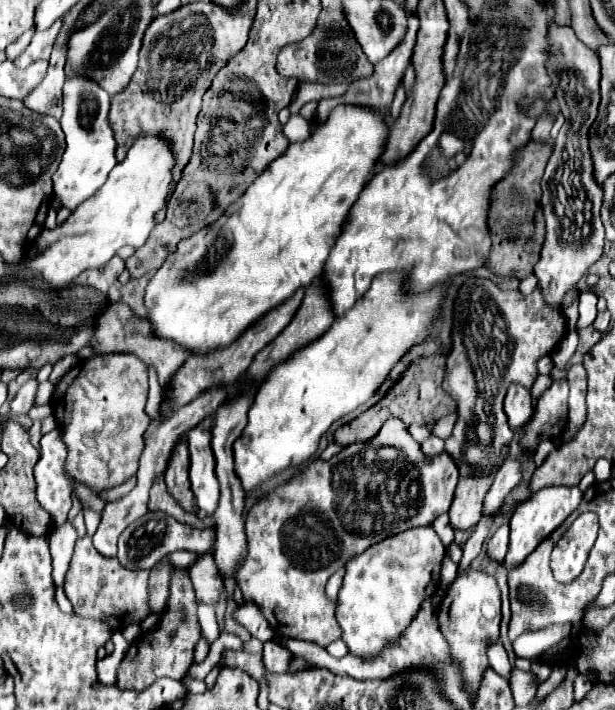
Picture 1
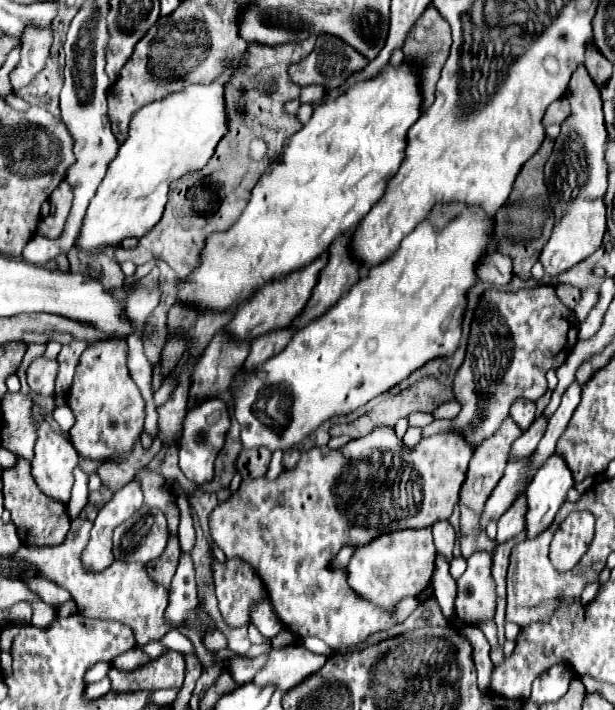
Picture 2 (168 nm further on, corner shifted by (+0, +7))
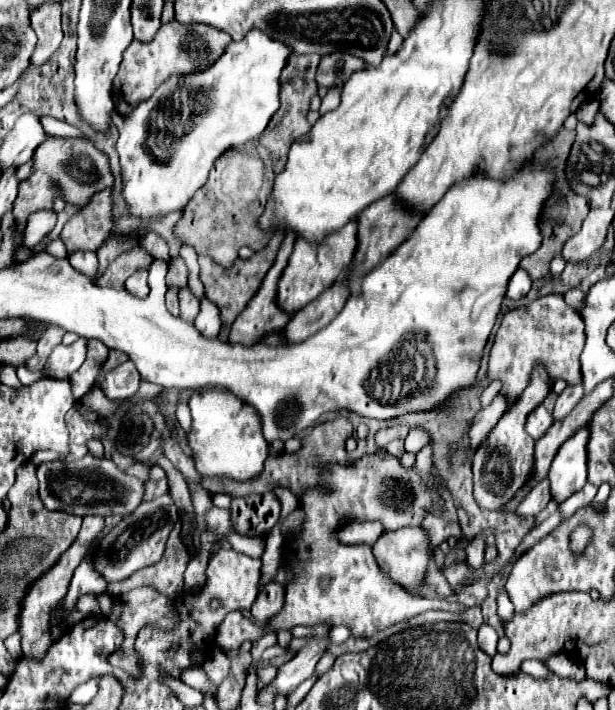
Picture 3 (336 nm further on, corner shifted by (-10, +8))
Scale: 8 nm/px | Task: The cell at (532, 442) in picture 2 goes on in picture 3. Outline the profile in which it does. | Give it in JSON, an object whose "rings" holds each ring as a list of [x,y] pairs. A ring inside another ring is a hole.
{"rings":[[[567,385],[565,391],[559,395],[555,409],[553,409],[553,421],[563,421],[571,409],[579,403],[579,399],[583,397],[583,385]]]}

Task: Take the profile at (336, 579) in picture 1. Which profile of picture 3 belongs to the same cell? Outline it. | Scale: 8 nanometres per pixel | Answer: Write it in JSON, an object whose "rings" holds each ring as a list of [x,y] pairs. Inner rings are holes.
{"rings":[[[351,523],[339,531],[339,539],[345,545],[369,545],[381,537],[383,527],[381,523]]]}

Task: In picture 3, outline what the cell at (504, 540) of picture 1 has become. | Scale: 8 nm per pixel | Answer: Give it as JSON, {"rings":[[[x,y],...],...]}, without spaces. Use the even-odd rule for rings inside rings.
{"rings":[[[543,479],[543,483],[539,483],[539,487],[533,487],[533,491],[519,503],[515,513],[519,517],[535,517],[535,515],[539,515],[547,507],[549,501],[551,501],[549,479]]]}

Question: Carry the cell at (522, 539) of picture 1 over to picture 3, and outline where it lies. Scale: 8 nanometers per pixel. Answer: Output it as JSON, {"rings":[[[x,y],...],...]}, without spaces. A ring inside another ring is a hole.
{"rings":[[[581,427],[559,447],[549,469],[553,501],[563,503],[587,483],[587,439],[589,431]]]}

